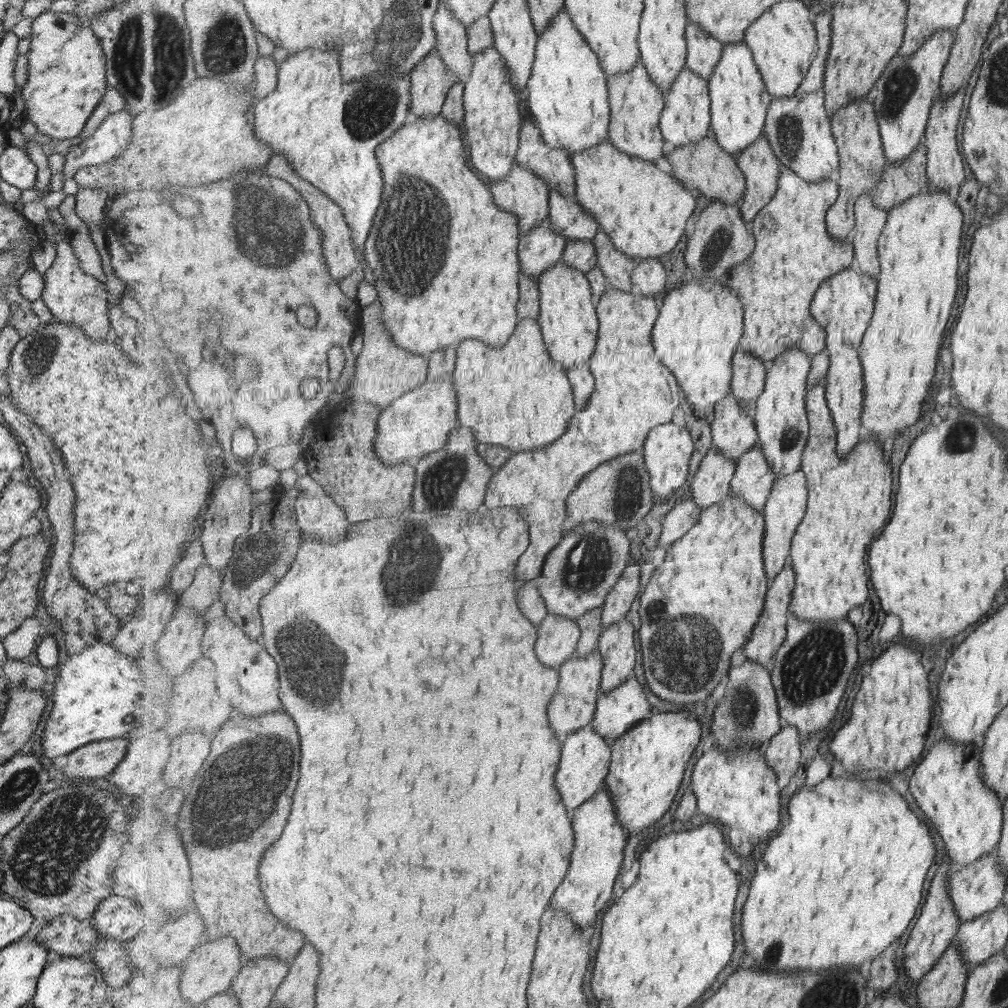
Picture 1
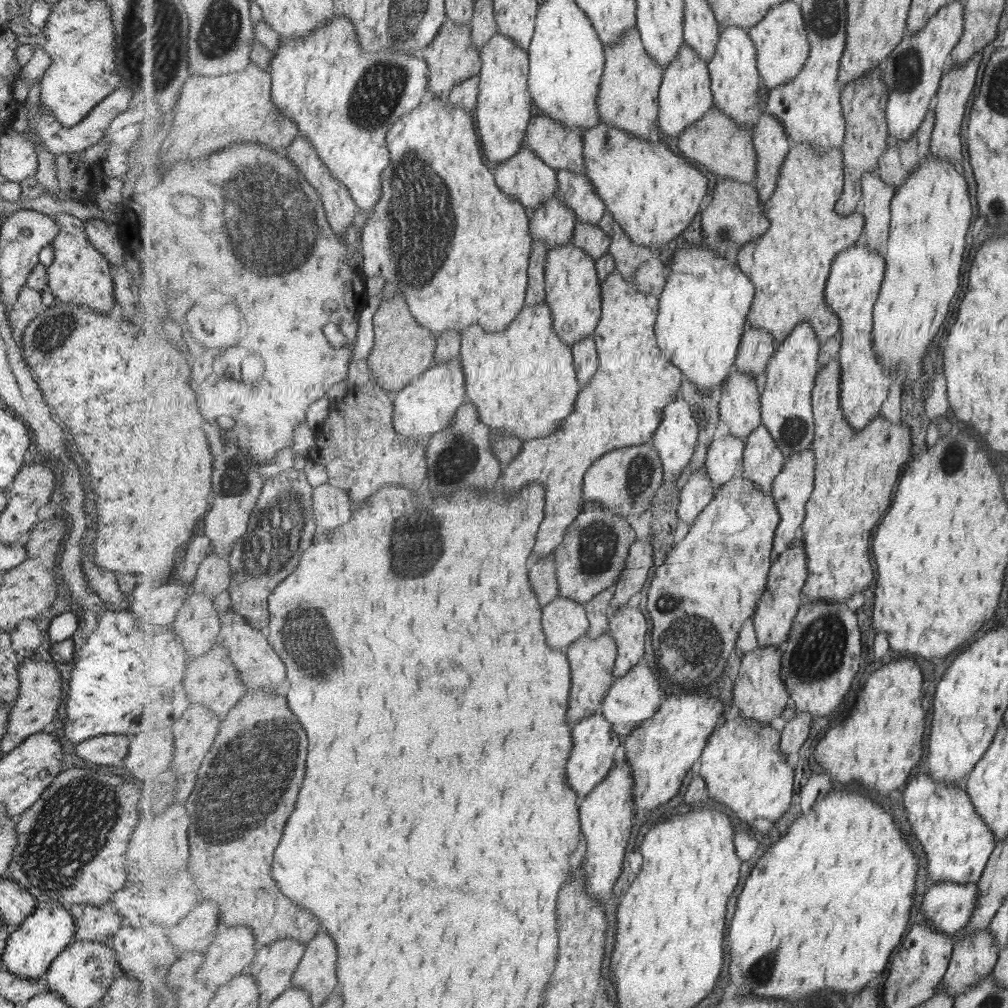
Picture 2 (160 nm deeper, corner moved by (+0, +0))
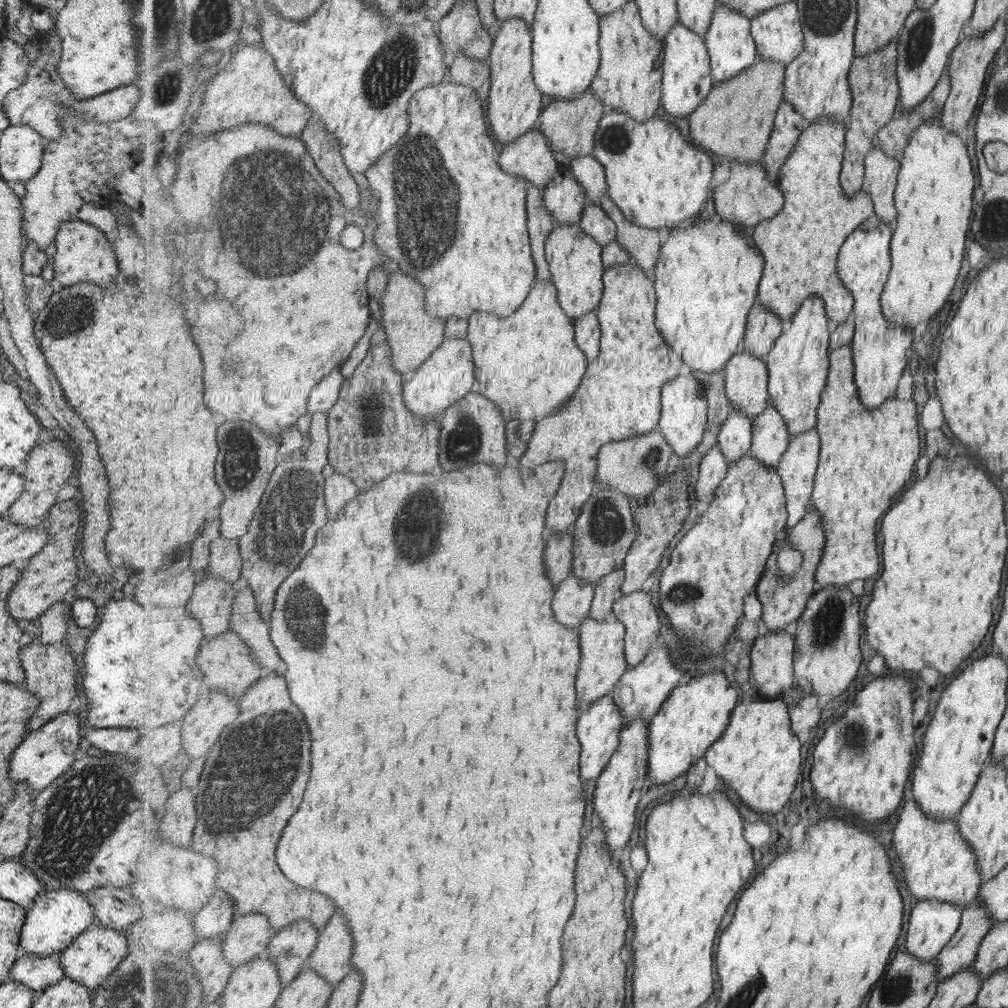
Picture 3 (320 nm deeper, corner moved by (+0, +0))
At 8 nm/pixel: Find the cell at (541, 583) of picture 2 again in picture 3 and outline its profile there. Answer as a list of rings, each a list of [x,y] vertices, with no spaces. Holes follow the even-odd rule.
[[[571,526],[567,531],[557,531],[547,546],[547,568],[556,590],[574,572],[574,527]]]

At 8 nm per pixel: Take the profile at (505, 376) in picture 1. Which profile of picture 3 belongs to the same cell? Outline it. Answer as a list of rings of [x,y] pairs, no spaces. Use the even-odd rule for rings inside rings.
[[[553,278],[534,283],[526,302],[511,316],[477,311],[469,319],[467,337],[471,341],[476,364],[476,388],[488,396],[493,404],[497,404],[503,418],[508,421],[516,420],[519,423],[534,420],[537,423],[557,414],[583,383],[589,366],[587,356],[578,346],[575,320],[565,312],[559,302],[558,288]]]

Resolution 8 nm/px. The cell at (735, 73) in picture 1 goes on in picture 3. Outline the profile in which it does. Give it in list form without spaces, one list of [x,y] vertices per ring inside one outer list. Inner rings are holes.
[[[718,4],[713,24],[704,36],[708,52],[710,53],[712,76],[715,83],[723,83],[742,74],[743,71],[753,66],[759,55],[758,44],[752,35],[752,19],[741,12],[731,10],[725,4]]]

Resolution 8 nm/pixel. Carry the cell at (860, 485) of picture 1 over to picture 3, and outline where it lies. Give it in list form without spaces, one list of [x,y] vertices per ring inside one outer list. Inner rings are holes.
[[[852,343],[834,350],[830,354],[831,368],[827,386],[822,394],[816,429],[822,440],[820,463],[816,472],[816,482],[812,502],[824,518],[826,529],[826,550],[816,579],[821,586],[839,585],[845,587],[853,580],[864,581],[881,570],[877,526],[887,510],[894,506],[915,474],[915,464],[921,458],[919,442],[919,412],[915,400],[899,400],[894,396],[881,404],[877,410],[867,410],[860,399],[859,387],[855,383],[855,364]]]

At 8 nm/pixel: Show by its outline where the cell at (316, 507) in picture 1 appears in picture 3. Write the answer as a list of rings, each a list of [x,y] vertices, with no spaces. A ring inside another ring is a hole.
[[[335,472],[326,478],[324,491],[328,518],[331,520],[335,520],[339,516],[341,508],[345,508],[346,504],[360,493],[355,482],[349,476]]]

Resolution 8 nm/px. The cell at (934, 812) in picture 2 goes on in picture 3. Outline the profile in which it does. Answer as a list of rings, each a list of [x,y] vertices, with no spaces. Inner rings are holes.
[[[910,794],[905,796],[909,796],[909,802],[898,820],[892,841],[909,893],[915,902],[946,901],[965,909],[978,898],[983,884],[975,848],[963,837],[957,817],[947,820],[930,818],[922,811],[918,800]]]

